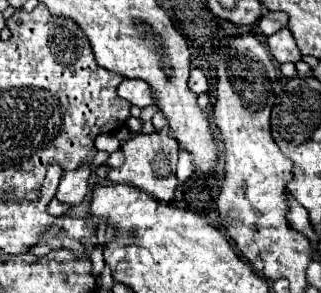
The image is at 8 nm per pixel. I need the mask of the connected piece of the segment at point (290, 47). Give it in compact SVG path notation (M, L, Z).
M282 28L280 32L268 36L268 48L272 52L272 56L284 64L284 62L298 62L300 60L300 52L296 46L296 40L292 36L292 32L288 28Z

